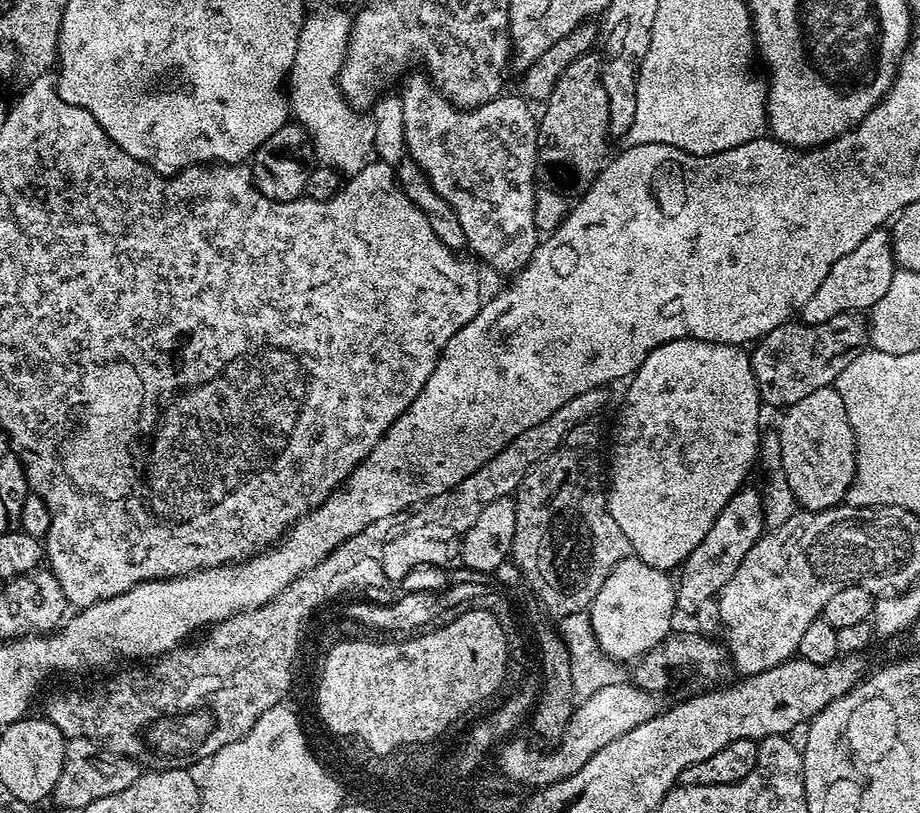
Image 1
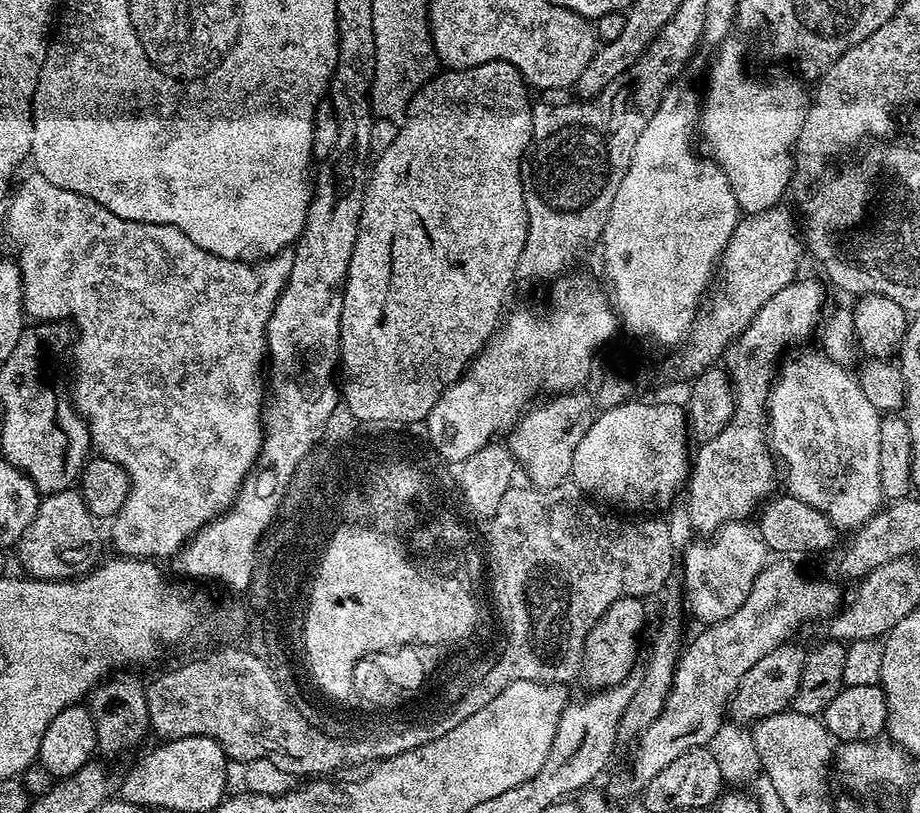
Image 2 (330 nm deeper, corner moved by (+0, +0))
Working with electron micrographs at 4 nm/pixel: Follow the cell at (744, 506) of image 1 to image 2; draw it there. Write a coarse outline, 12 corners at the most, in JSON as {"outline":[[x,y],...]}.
{"outline":[[797,278],[732,345],[736,409],[690,464],[693,533],[747,521],[777,491],[768,399],[813,339],[823,286]]}

